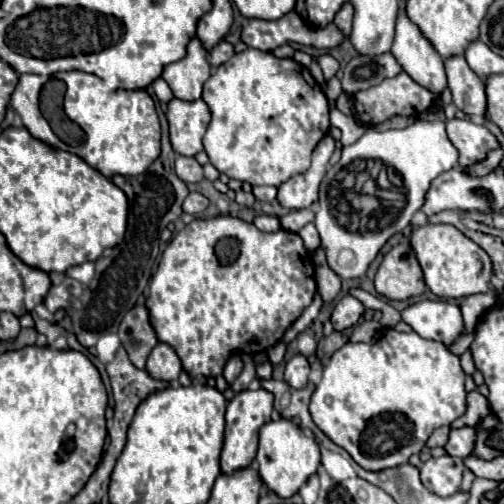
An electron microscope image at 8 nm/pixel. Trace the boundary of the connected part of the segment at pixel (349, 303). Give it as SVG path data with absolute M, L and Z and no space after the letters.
M353 296L341 298L341 300L335 304L333 314L331 314L333 328L339 330L339 332L347 330L349 326L353 326L353 324L359 322L359 318L363 316L363 312L365 312L365 306L363 306L357 298L353 298Z

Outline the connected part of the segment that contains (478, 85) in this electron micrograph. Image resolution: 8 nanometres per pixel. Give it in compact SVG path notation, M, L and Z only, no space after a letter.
M451 56L451 60L443 62L447 72L447 86L453 92L453 104L469 116L485 114L485 82L475 72L471 72L463 56Z

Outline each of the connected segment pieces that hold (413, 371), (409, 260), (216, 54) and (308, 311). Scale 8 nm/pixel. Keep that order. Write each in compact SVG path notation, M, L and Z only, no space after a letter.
M389 328L377 336L375 344L347 342L331 356L323 368L323 380L315 386L311 396L309 412L315 424L335 444L345 448L359 466L377 472L395 468L421 452L435 428L451 424L465 412L465 396L465 374L459 366L459 358L451 354L445 344L425 340L415 332L405 334Z
M409 244L393 246L377 268L375 290L389 300L407 300L425 292L423 272Z
M223 40L223 42L219 42L217 46L211 48L211 52L209 52L209 64L211 64L213 68L217 68L219 64L227 62L231 56L233 56L233 46Z
M315 292L315 298L313 298L313 302L303 310L303 314L295 320L295 324L285 332L285 336L283 336L283 342L291 342L293 338L297 338L297 334L301 334L313 320L315 320L315 316L319 314L319 310L321 310L321 304L323 304L323 300L321 300L321 294L319 292Z

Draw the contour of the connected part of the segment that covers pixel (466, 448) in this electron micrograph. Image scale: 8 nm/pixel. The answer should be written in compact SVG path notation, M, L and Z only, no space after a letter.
M459 428L459 430L451 430L449 440L443 448L449 456L465 458L467 454L471 454L473 442L475 442L475 428Z

